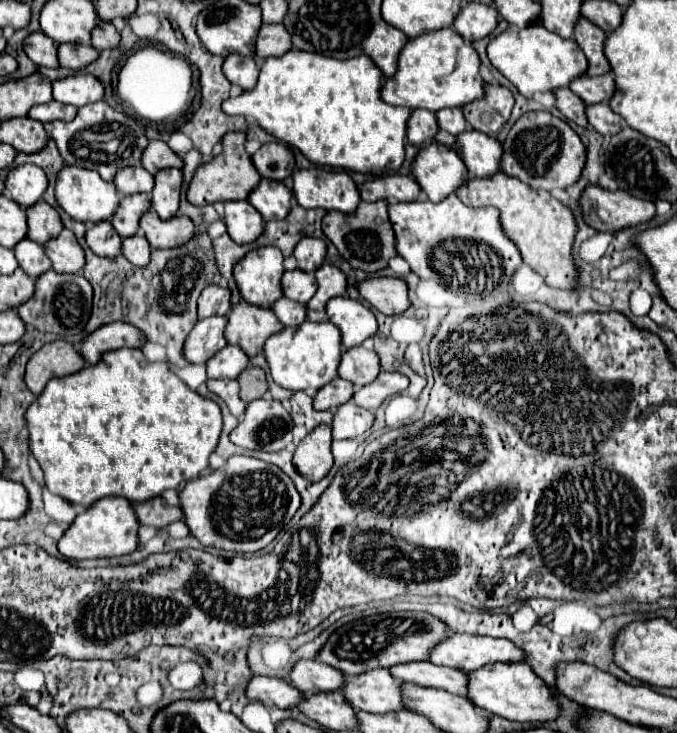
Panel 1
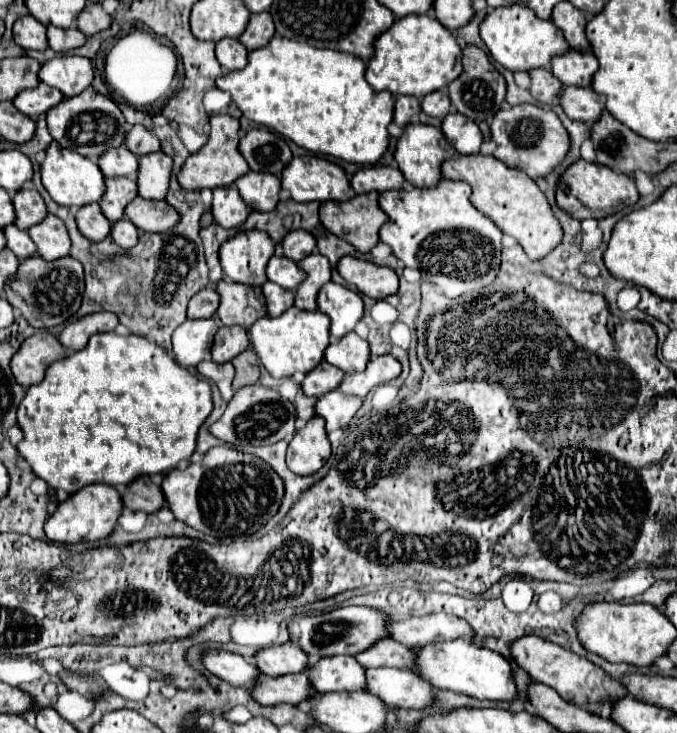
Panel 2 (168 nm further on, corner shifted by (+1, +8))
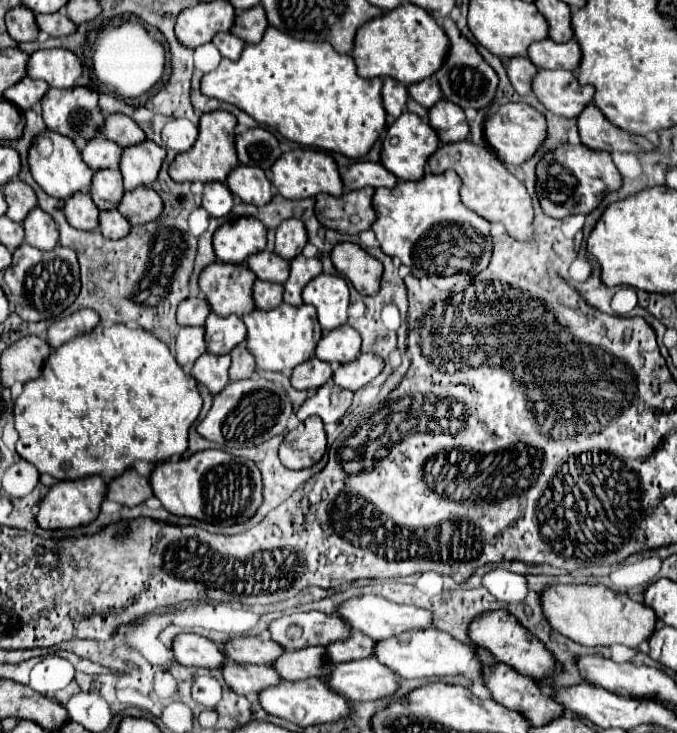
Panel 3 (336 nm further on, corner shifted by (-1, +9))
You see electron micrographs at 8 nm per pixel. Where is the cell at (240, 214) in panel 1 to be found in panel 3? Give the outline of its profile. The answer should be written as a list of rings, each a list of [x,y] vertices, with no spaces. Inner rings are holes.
[[[208,182],[208,184],[204,184],[202,208],[206,208],[210,216],[224,218],[224,216],[230,214],[232,206],[234,206],[232,192],[228,190],[226,184],[222,184],[222,182]]]

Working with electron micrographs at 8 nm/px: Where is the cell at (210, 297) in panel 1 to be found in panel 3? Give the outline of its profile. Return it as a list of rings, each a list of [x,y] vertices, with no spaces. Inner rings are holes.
[[[202,296],[186,298],[178,306],[176,320],[180,326],[204,326],[204,320],[208,314],[210,314],[210,306]]]

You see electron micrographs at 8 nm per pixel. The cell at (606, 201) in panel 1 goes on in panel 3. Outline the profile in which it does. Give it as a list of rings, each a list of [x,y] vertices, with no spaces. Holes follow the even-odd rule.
[[[560,144],[548,150],[536,164],[536,194],[540,206],[550,218],[564,218],[570,214],[590,214],[604,198],[606,192],[618,190],[622,176],[614,166],[608,152],[590,150],[584,144]]]

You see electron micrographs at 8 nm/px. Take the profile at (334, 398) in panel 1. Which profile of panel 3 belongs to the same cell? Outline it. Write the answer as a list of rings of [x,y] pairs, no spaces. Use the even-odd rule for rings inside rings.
[[[310,358],[292,370],[290,382],[296,390],[314,390],[332,378],[332,368],[328,362]]]

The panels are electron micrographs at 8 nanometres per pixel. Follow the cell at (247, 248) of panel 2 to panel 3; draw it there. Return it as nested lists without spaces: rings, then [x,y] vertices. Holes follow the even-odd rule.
[[[242,216],[224,222],[212,236],[216,258],[222,262],[242,264],[248,254],[260,252],[266,246],[266,228],[258,218]]]

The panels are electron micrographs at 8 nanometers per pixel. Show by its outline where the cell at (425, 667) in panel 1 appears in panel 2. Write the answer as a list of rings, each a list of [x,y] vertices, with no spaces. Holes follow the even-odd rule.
[[[384,639],[382,643],[374,645],[370,651],[356,655],[356,659],[364,667],[398,667],[398,669],[410,669],[410,671],[418,667],[414,651],[402,643],[396,643],[394,639]]]

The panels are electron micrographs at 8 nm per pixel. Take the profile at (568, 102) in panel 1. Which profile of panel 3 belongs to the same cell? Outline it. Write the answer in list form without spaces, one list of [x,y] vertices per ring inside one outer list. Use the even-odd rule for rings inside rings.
[[[516,56],[516,58],[510,58],[508,62],[504,62],[504,68],[506,68],[506,74],[508,74],[514,90],[518,94],[528,94],[530,92],[528,82],[532,80],[532,74],[536,74],[536,66],[526,56]]]

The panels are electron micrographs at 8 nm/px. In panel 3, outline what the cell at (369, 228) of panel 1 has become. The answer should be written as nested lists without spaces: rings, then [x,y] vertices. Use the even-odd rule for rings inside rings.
[[[370,186],[346,192],[342,196],[318,194],[314,206],[316,218],[322,226],[342,234],[360,234],[376,220],[376,212],[372,210],[372,194],[374,188]]]

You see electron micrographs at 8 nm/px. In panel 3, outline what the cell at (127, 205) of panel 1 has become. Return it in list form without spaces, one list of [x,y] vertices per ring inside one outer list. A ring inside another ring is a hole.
[[[96,170],[90,184],[90,198],[98,210],[112,210],[120,204],[124,196],[124,186],[120,182],[118,170]]]

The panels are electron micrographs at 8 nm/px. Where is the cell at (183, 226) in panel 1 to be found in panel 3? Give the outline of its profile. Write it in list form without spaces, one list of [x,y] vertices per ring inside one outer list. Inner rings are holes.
[[[138,186],[134,190],[124,192],[118,212],[132,224],[146,224],[156,220],[162,214],[162,200],[150,186]]]

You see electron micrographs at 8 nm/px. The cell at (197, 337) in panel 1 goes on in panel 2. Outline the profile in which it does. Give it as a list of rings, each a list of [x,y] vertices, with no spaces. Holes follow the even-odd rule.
[[[212,317],[210,319],[188,319],[186,323],[182,323],[172,335],[176,361],[180,365],[194,367],[210,359],[210,349],[212,349],[216,331],[218,331],[218,325]]]

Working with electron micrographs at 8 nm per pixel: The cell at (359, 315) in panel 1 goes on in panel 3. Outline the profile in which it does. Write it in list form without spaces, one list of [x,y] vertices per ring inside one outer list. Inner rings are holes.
[[[320,274],[312,278],[302,290],[302,300],[316,308],[318,322],[324,332],[346,324],[350,290],[344,278],[332,274]]]

